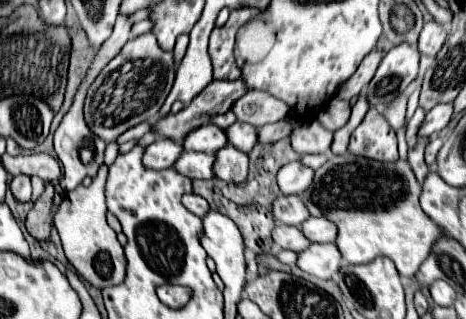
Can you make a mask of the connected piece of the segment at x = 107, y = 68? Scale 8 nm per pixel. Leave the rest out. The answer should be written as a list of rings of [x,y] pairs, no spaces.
[[[154,33],[130,39],[120,53],[104,65],[88,89],[84,103],[84,121],[88,129],[108,143],[142,121],[158,119],[158,111],[172,89],[174,73],[174,57],[158,47]]]

